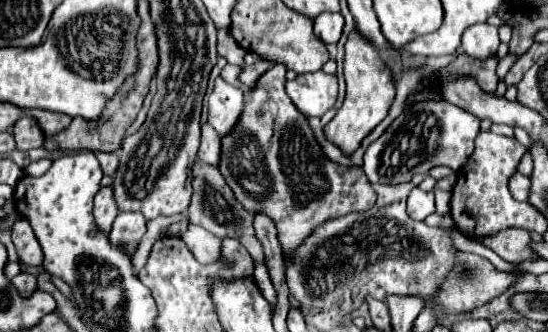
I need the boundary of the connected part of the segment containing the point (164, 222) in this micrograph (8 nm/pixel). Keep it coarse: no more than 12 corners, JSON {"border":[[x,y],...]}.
{"border":[[187,214],[160,216],[147,223],[132,256],[137,274],[146,264],[153,244],[169,225],[189,220]]}

